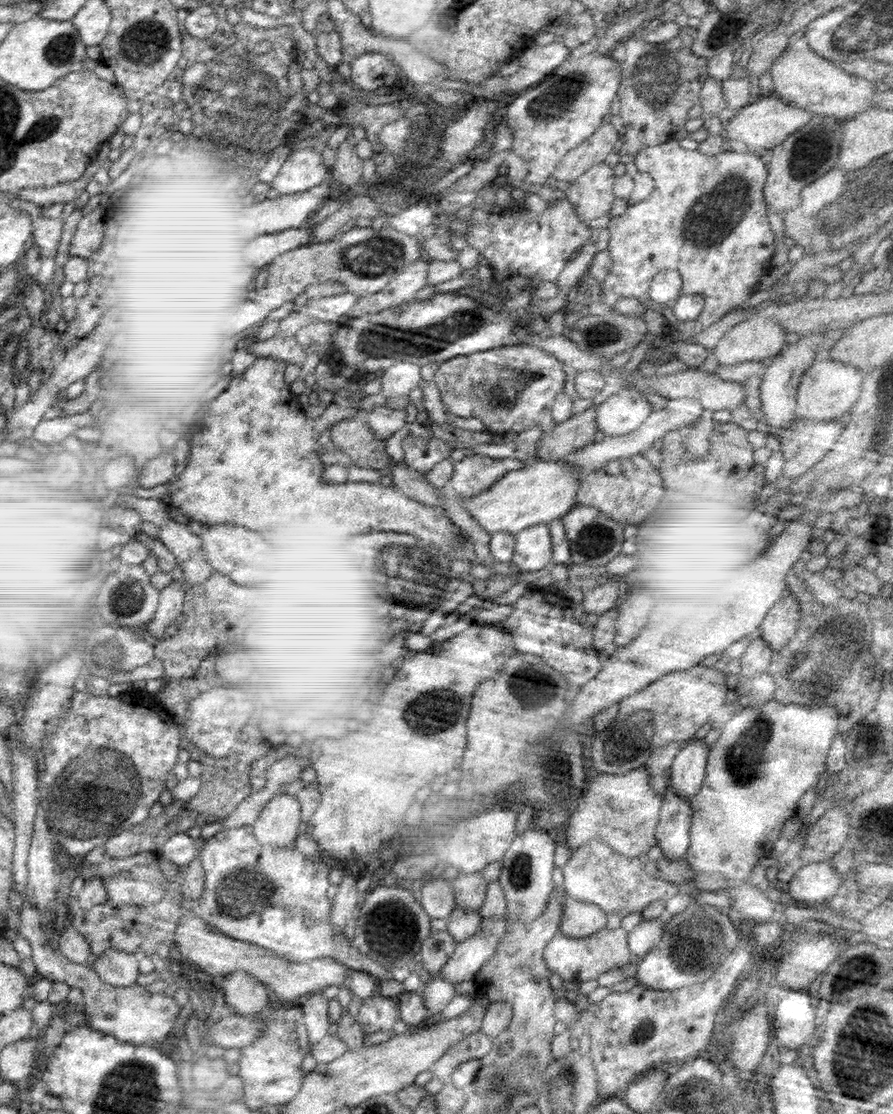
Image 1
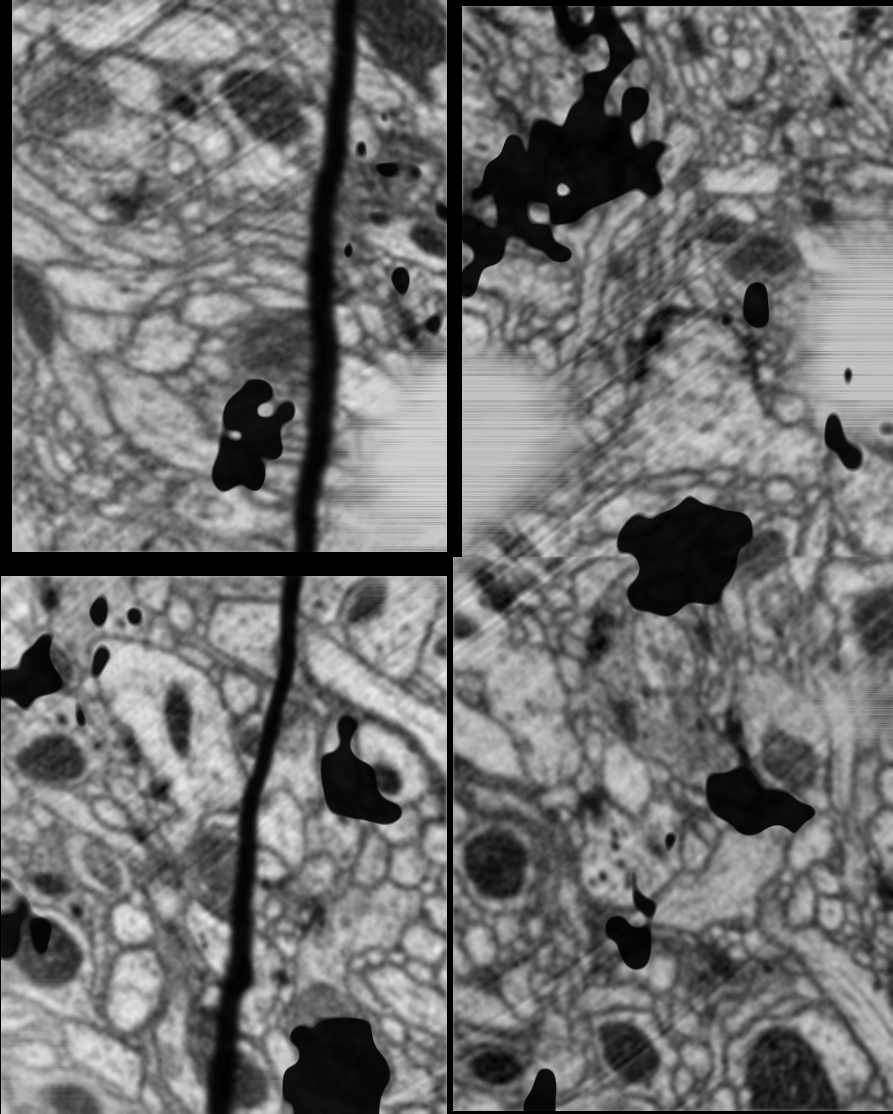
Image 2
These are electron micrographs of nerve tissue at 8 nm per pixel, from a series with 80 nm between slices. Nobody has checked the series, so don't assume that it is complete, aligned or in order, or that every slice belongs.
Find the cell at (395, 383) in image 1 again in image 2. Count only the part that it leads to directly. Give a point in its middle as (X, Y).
(542, 352)

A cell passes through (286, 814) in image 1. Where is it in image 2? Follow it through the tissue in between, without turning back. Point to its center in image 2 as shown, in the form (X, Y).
(627, 780)

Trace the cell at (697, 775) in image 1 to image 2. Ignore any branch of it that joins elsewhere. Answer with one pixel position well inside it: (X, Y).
(243, 697)

